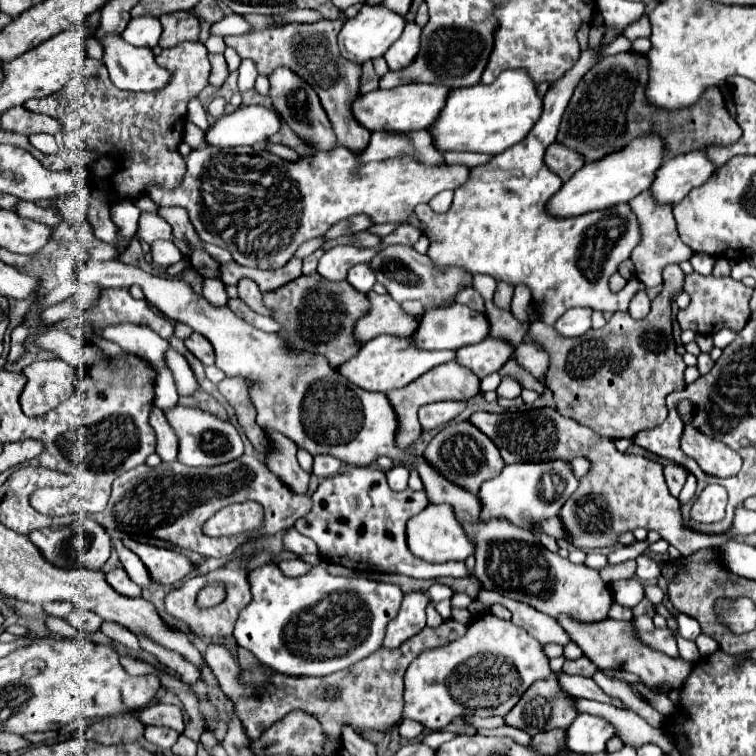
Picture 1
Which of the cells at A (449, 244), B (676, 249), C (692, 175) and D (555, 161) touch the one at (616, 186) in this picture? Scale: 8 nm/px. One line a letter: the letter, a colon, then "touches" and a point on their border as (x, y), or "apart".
A: touches (579, 214)
B: touches (638, 194)
C: touches (655, 172)
D: touches (574, 173)

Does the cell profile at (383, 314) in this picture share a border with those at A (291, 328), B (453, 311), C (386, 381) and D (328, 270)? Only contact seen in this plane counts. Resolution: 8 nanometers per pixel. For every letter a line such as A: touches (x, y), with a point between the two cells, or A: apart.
A: touches (358, 319)
B: touches (415, 328)
C: touches (384, 334)
D: apart

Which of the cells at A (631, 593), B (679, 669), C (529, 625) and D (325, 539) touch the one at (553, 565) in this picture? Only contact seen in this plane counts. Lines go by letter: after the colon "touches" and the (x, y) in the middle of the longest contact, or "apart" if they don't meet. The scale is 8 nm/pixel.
A: touches (611, 592)
B: touches (580, 621)
C: touches (521, 601)
D: touches (426, 496)

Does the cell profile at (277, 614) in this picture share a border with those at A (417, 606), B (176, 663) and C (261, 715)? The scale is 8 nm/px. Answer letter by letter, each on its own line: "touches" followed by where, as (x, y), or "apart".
A: touches (392, 618)
B: apart
C: touches (331, 672)

